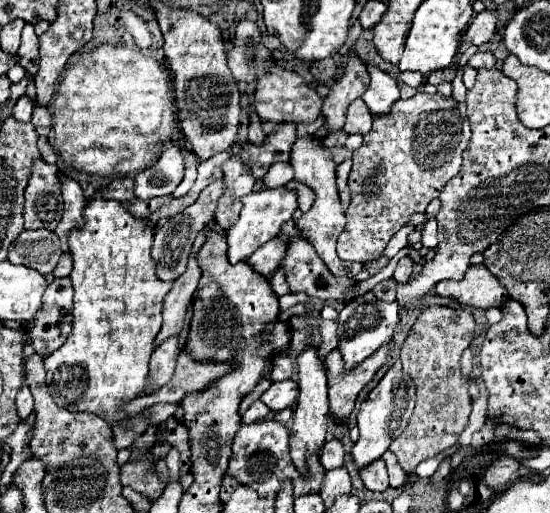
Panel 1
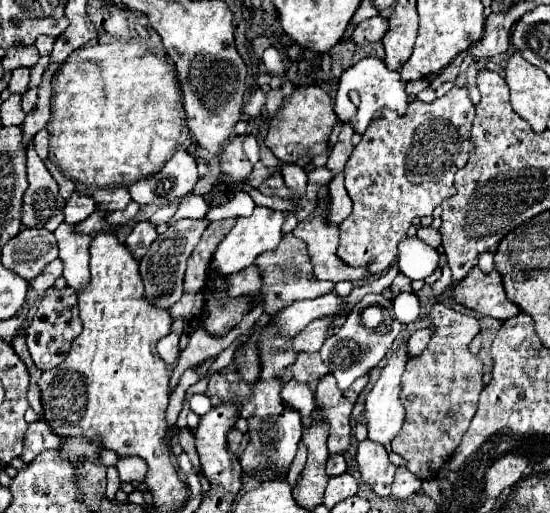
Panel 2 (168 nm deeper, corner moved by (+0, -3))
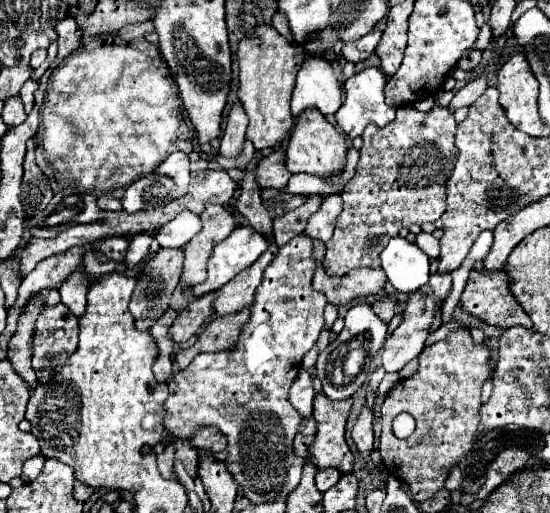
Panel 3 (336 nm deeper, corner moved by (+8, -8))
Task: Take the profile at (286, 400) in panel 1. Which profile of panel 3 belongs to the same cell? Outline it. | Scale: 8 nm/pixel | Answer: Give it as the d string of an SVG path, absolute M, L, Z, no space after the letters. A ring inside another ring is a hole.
M300 371L296 381L290 389L290 403L300 411L304 419L312 417L312 401L316 397L316 391L312 387L312 377L308 371Z

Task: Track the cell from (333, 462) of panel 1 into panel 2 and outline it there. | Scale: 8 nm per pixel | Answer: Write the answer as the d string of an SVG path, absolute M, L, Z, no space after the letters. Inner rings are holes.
M332 454L332 456L328 456L326 474L328 474L328 476L338 476L338 474L344 474L344 472L346 472L344 456L342 456L342 454Z

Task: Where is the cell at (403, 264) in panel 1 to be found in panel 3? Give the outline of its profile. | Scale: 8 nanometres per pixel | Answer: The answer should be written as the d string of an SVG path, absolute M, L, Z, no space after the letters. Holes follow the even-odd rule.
M384 295L384 297L380 297L380 299L372 305L372 309L374 309L374 313L376 313L384 323L390 323L390 319L392 319L394 313L396 313L396 301L394 301L392 297Z

